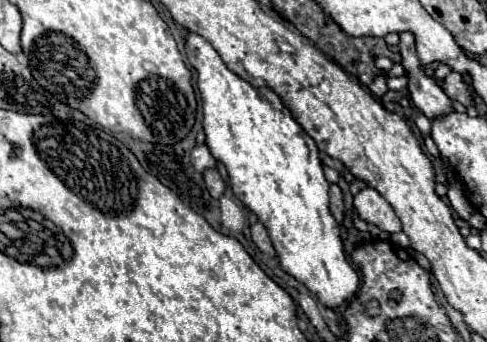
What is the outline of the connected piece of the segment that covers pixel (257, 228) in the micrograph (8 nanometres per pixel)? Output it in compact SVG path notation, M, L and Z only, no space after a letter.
M261 222L251 224L251 238L253 238L253 242L257 244L257 248L259 248L261 252L265 252L265 254L269 254L269 256L275 256L275 250L273 250L273 246L271 246L269 234L267 234L267 230L265 230L265 226L263 226Z

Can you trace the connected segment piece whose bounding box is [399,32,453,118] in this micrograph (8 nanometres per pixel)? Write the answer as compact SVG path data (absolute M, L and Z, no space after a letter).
M409 32L401 34L401 44L399 44L399 54L401 54L401 64L405 68L405 74L409 78L409 94L413 104L427 116L427 118L439 118L447 112L451 112L451 100L445 96L437 80L429 74L425 74L423 64L419 62L415 54L415 42Z

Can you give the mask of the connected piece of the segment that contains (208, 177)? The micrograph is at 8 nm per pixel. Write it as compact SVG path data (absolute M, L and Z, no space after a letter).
M207 168L207 170L203 172L203 178L205 178L205 184L207 184L209 194L211 194L213 198L219 198L219 196L223 194L223 190L225 190L225 182L223 182L221 174L219 174L215 168Z

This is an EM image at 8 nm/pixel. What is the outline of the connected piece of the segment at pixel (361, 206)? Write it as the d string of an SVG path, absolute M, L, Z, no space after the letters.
M363 188L355 198L353 198L353 208L359 220L373 224L389 234L401 232L401 220L393 212L391 204L373 188Z

